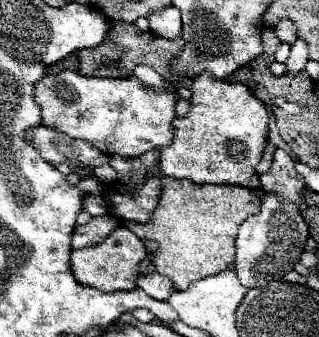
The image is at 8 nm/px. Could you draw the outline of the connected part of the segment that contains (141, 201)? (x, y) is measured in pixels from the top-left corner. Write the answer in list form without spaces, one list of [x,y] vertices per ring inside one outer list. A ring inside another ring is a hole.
[[[149,177],[143,183],[143,187],[139,187],[131,195],[109,193],[107,195],[109,211],[115,217],[123,217],[123,219],[137,221],[137,223],[147,223],[151,219],[151,213],[153,213],[155,205],[157,205],[159,187],[161,187],[161,181],[157,177]]]

